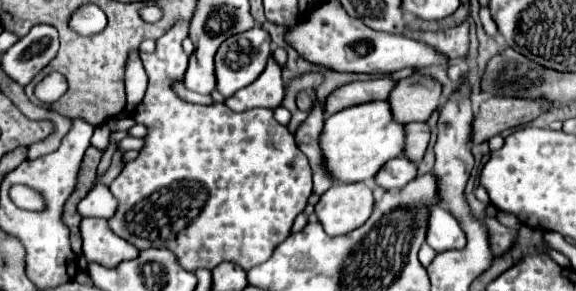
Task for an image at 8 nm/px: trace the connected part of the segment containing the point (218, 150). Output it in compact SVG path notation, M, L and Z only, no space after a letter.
M189 21L173 25L173 29L157 41L155 53L141 53L143 67L149 75L149 89L131 117L147 127L147 135L139 157L127 163L109 185L119 207L107 223L113 233L137 249L149 249L149 239L131 233L123 217L135 209L143 197L151 197L155 189L180 181L197 181L211 193L199 217L173 237L155 241L153 247L173 251L177 263L187 271L201 267L213 269L223 261L247 271L265 263L275 247L289 237L293 219L305 209L313 189L311 167L287 127L275 121L271 109L235 113L223 103L193 105L175 95L171 83L183 79L187 69L187 55L181 47L187 29Z

